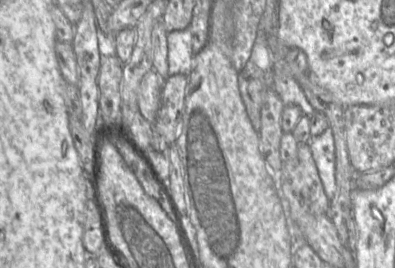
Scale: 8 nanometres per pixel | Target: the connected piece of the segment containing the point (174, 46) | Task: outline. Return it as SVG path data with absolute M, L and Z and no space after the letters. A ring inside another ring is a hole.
M189 26L167 33L168 75L188 75L193 67L192 35Z

